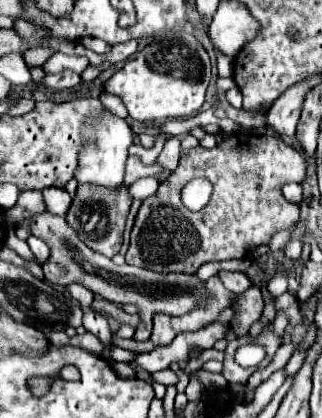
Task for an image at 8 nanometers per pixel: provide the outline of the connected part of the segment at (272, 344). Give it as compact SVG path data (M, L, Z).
M263 329L263 333L261 333L257 339L259 339L259 345L263 345L263 347L267 349L267 357L261 361L261 367L265 367L265 365L273 359L273 355L275 355L275 351L279 349L281 341L273 335L271 329Z

